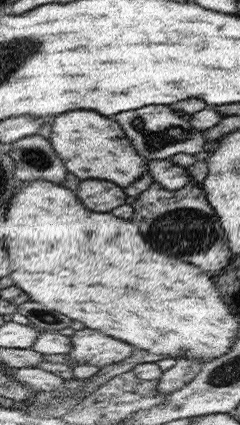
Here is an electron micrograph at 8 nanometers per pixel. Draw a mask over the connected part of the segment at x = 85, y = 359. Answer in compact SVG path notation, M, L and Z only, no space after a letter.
M89 328L75 331L70 338L72 348L71 353L67 355L70 356L72 364L95 365L101 368L121 363L129 359L134 352L131 344L125 344Z

